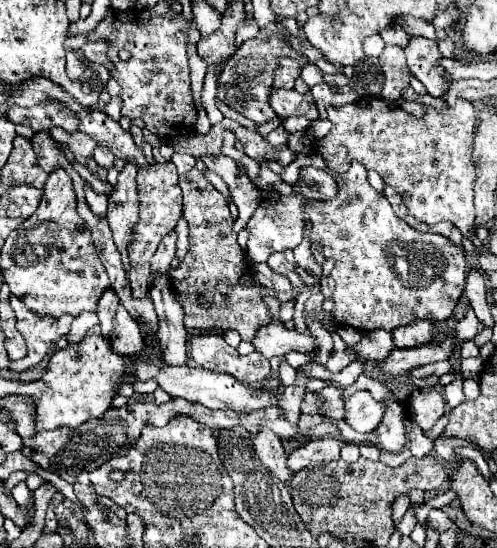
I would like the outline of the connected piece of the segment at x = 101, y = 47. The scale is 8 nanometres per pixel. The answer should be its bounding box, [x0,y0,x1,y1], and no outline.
[80,40,114,72]

